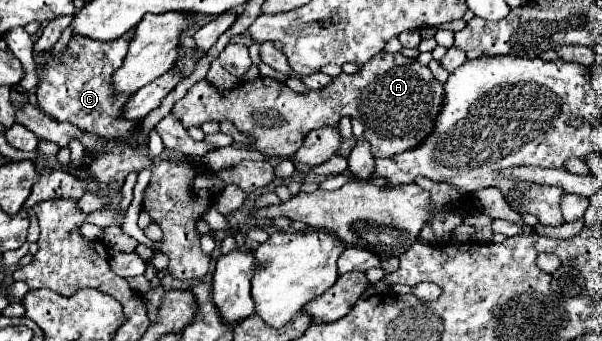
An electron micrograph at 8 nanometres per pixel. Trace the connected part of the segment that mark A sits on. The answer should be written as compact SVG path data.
M379 52L371 62L365 62L357 74L339 74L331 80L331 86L305 94L297 94L285 82L263 76L251 82L247 80L247 84L239 84L231 92L219 92L207 80L201 80L173 106L171 114L179 118L185 128L201 126L207 120L231 120L239 132L253 138L251 148L279 158L293 156L311 130L337 126L341 116L349 116L363 122L363 138L369 142L371 154L375 158L391 158L419 146L419 142L431 134L441 106L443 84L427 66L421 66L401 52Z

